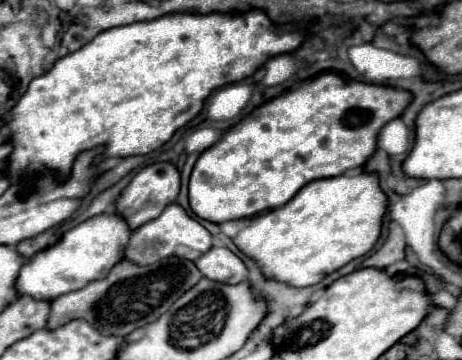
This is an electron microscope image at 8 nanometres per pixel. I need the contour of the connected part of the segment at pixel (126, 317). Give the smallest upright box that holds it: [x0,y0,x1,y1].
[47,258,201,338]

